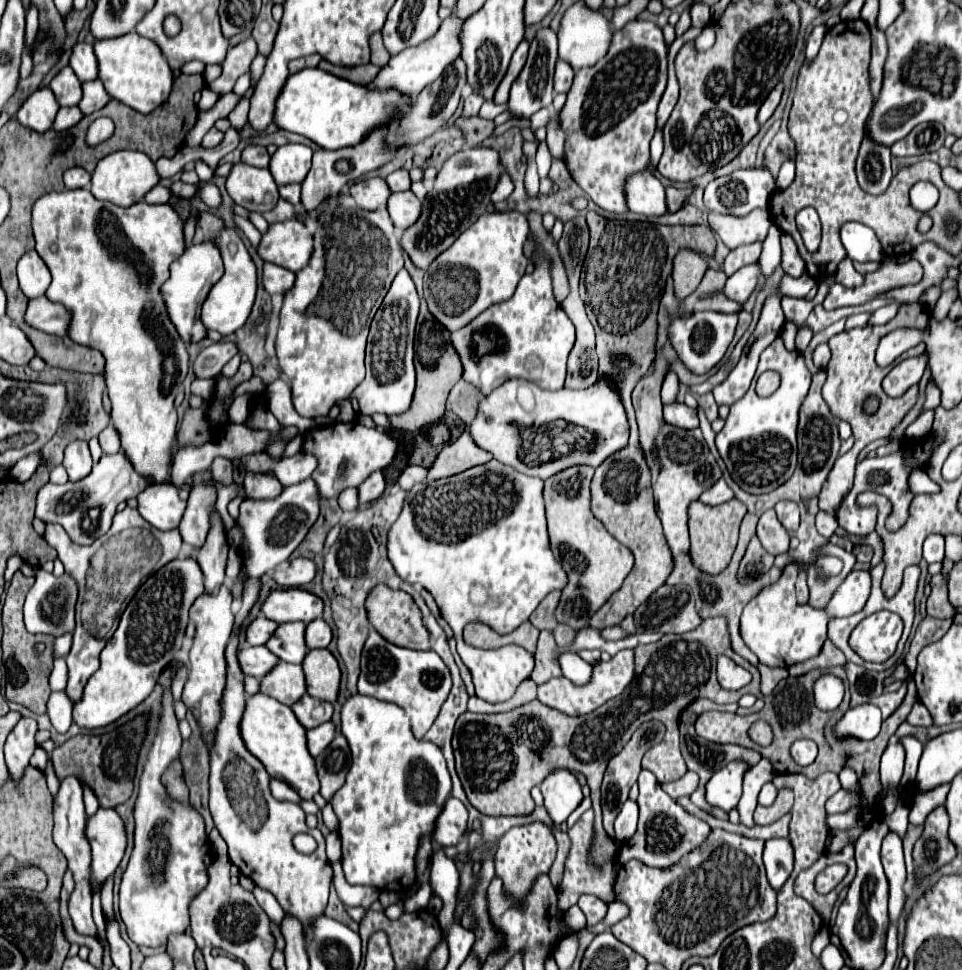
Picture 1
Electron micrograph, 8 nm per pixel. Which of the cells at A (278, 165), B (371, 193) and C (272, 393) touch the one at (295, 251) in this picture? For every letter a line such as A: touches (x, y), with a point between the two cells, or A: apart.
A: apart
B: apart
C: apart

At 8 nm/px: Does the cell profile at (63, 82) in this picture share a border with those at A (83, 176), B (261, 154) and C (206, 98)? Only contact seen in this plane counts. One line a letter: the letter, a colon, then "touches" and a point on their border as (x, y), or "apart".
A: apart
B: apart
C: apart

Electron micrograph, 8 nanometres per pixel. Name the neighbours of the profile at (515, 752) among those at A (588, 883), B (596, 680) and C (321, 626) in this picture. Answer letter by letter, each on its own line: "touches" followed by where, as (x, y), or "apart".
A: touches (592, 842)
B: touches (609, 699)
C: apart

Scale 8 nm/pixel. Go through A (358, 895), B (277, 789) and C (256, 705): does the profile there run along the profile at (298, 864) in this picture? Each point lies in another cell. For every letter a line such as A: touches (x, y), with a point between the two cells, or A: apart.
A: touches (332, 873)
B: touches (276, 798)
C: touches (244, 743)

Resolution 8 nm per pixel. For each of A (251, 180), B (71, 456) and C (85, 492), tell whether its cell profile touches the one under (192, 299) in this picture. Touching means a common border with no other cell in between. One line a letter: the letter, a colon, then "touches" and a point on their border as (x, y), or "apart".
A: apart
B: apart
C: apart

